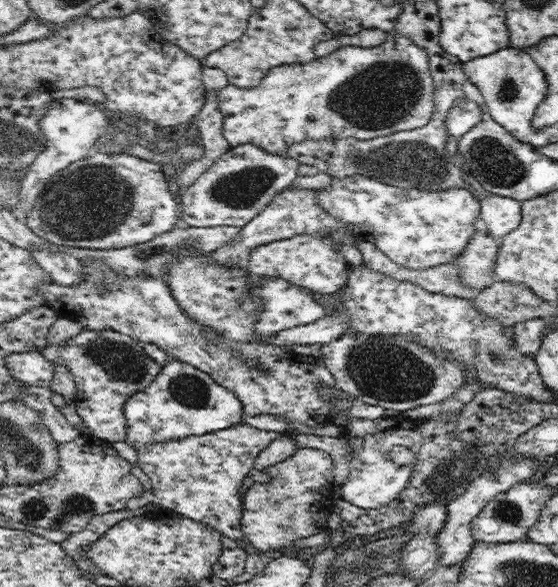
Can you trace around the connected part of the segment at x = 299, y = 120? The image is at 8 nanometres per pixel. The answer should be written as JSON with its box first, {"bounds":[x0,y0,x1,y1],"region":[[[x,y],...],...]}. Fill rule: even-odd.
{"bounds":[218,31,434,154],"region":[[[390,31],[380,46],[342,46],[306,64],[294,63],[270,69],[260,84],[243,89],[228,83],[218,95],[222,135],[231,146],[252,143],[269,154],[286,154],[288,147],[304,139],[356,138],[370,140],[395,132],[420,128],[434,112],[434,81],[426,49],[396,31]]]}

